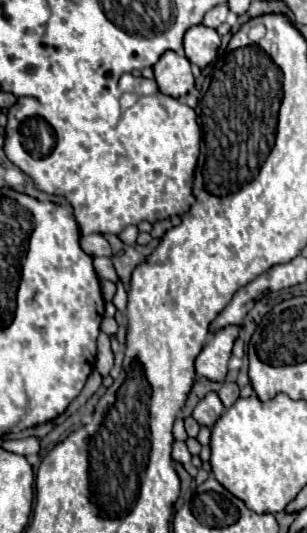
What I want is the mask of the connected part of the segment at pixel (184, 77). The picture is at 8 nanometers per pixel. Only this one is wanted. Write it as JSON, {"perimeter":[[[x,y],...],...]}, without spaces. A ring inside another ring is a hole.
{"perimeter":[[[172,50],[160,56],[160,60],[154,64],[154,74],[160,92],[166,96],[184,98],[194,88],[194,76],[188,58]]]}

